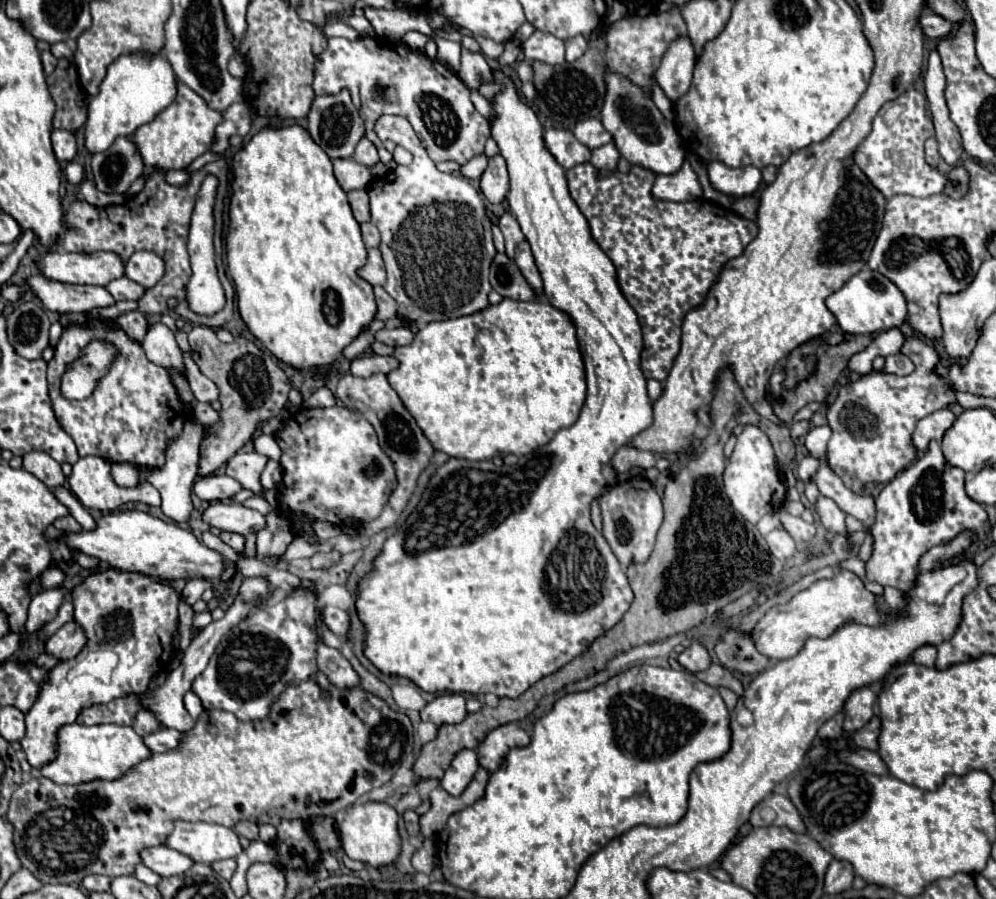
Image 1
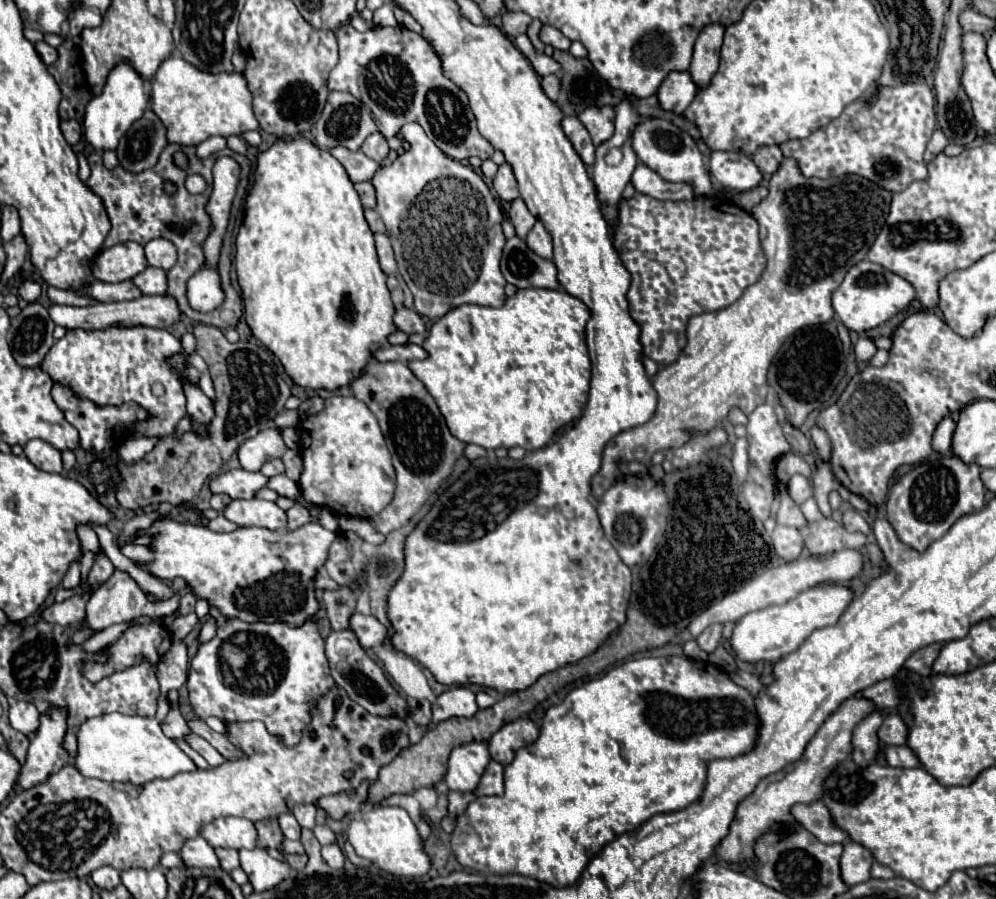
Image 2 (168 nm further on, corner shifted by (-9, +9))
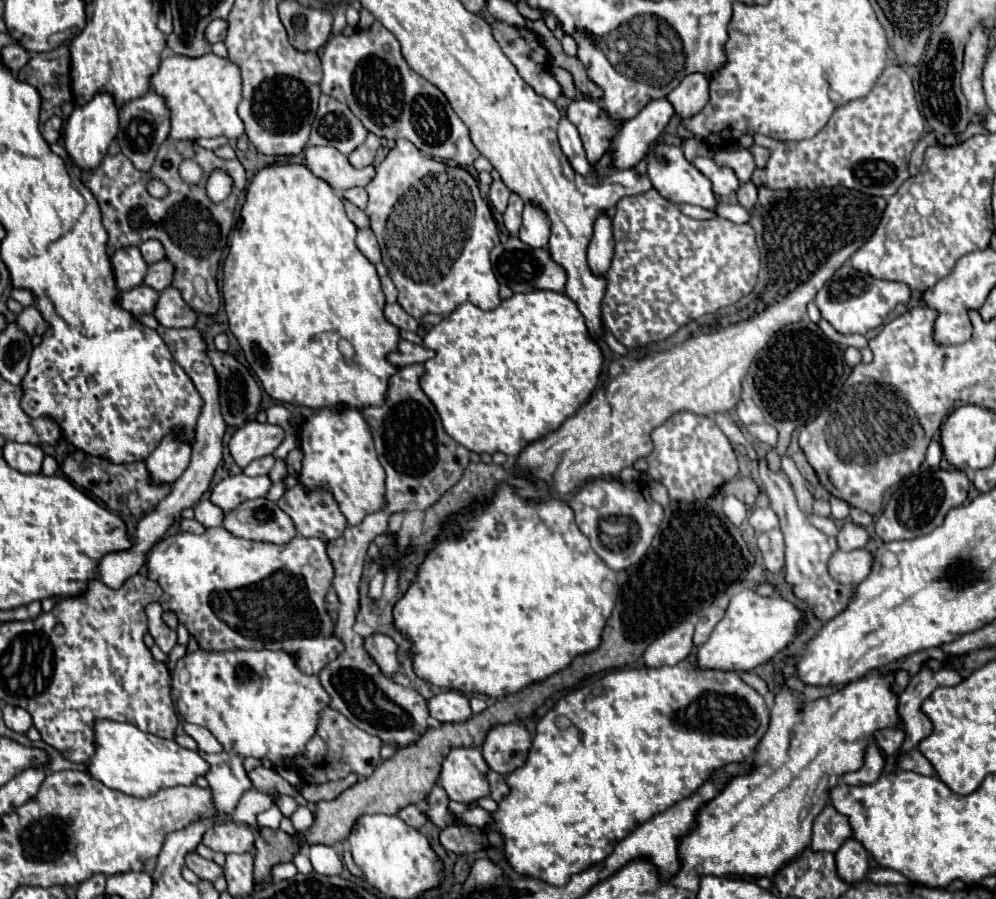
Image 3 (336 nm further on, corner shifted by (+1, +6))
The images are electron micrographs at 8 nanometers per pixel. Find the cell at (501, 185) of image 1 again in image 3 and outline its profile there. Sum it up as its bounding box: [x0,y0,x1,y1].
[489,181,511,213]

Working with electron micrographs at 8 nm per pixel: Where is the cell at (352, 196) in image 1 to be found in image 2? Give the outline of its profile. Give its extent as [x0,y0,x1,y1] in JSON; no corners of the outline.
[355,182,375,208]

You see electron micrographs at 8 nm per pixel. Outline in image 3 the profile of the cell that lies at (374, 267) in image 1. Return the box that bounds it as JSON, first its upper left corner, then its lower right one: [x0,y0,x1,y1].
[357,229,381,263]

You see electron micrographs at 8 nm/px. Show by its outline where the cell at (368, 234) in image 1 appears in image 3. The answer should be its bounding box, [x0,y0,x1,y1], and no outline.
[345,201,369,229]

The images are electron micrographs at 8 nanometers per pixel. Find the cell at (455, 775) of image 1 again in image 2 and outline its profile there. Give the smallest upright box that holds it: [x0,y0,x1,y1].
[445,742,491,792]

